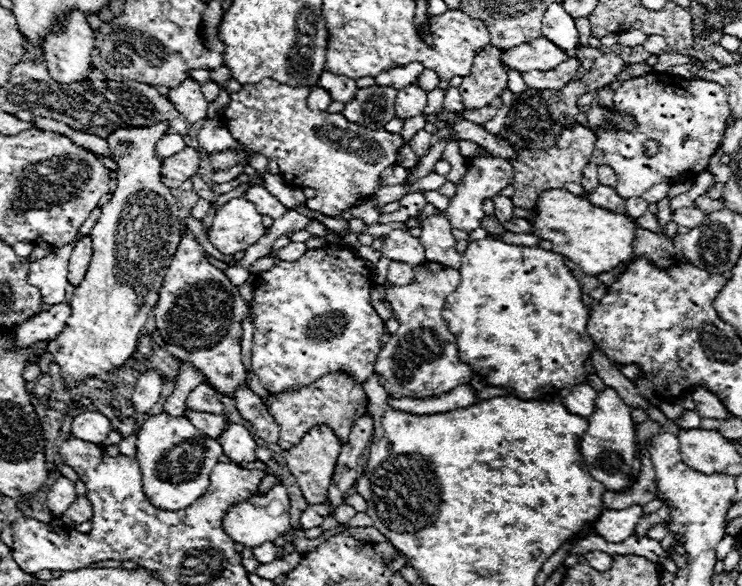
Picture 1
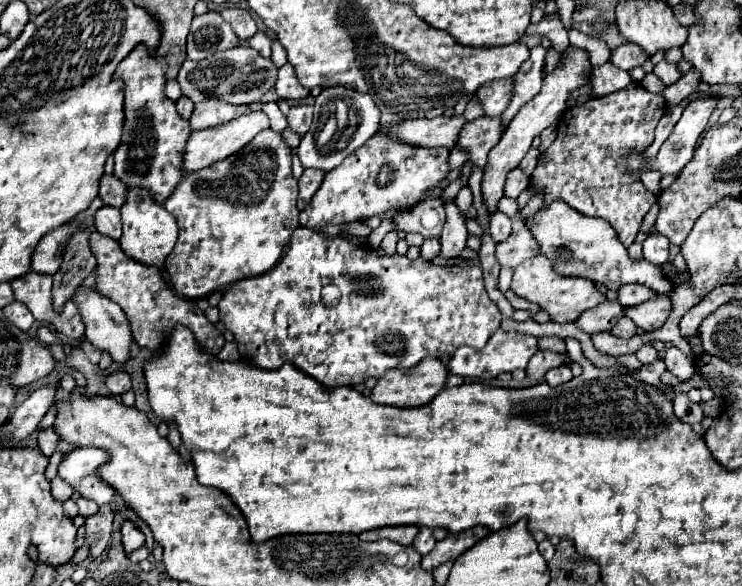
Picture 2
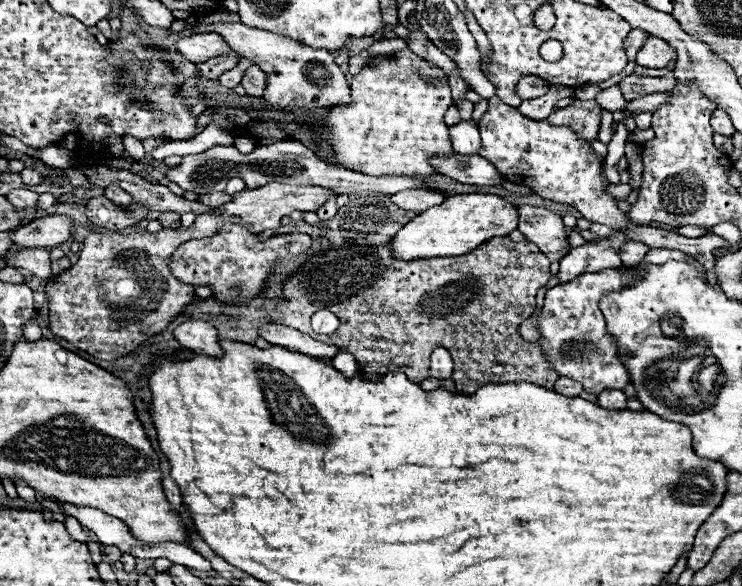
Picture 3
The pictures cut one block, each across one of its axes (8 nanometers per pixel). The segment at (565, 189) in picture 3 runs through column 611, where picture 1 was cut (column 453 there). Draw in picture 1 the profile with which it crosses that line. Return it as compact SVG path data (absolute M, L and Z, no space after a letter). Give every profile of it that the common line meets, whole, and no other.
M488 154L466 158L466 174L462 182L456 184L456 194L450 198L450 206L444 210L452 228L460 228L466 232L480 228L480 220L484 218L484 200L492 200L494 196L500 196L500 192L506 186L512 186L512 176L514 176L514 166L506 158Z

